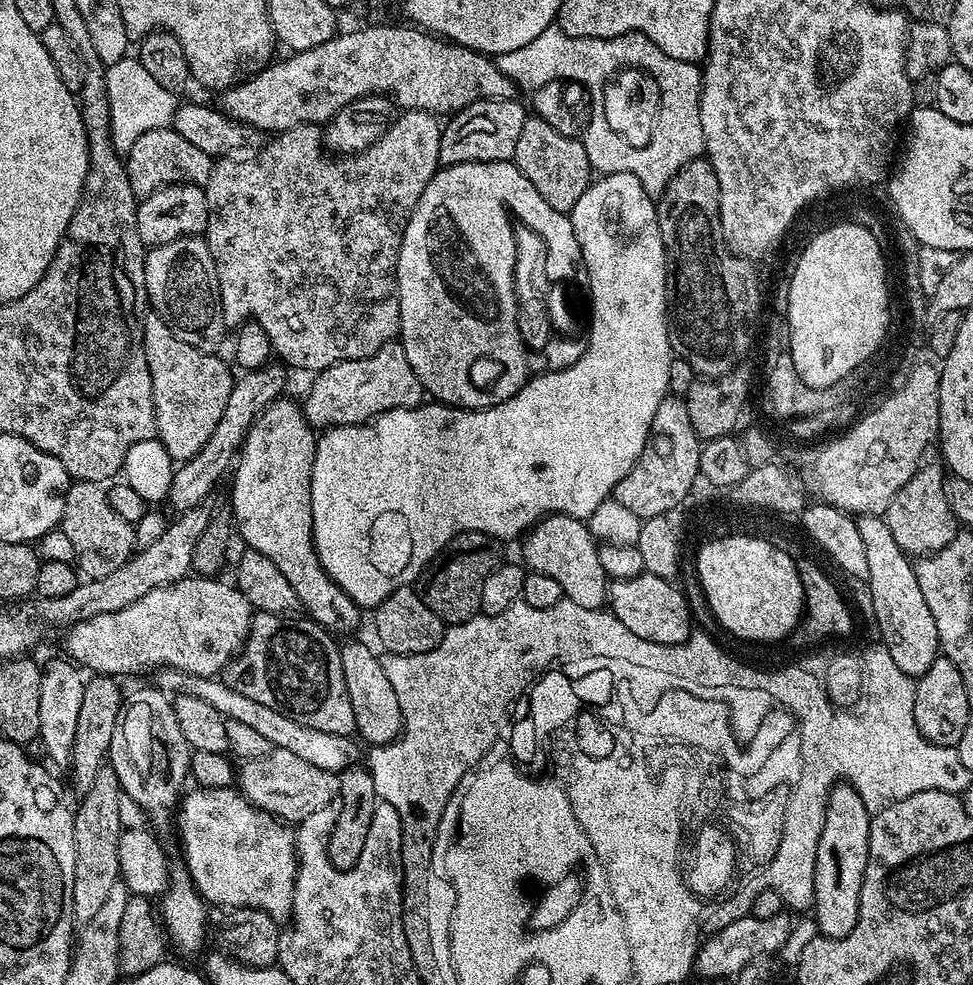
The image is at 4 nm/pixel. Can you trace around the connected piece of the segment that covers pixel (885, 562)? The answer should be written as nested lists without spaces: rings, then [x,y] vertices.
[[[858,516],[855,521],[858,534],[862,534],[866,562],[870,566],[866,587],[872,599],[872,616],[880,631],[879,643],[888,651],[890,658],[894,658],[902,674],[919,678],[930,670],[930,662],[941,655],[941,648],[934,617],[918,586],[917,569],[912,569],[913,561],[908,553],[898,546],[898,542],[894,542],[894,534],[890,534],[890,526],[883,516]]]

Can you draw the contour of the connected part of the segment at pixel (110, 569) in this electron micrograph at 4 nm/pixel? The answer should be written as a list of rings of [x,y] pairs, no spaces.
[[[89,480],[69,483],[58,526],[70,537],[70,542],[74,546],[75,567],[79,575],[89,580],[106,578],[106,574],[114,574],[114,570],[125,564],[138,548],[137,529],[111,508],[110,498],[103,483],[95,484]]]

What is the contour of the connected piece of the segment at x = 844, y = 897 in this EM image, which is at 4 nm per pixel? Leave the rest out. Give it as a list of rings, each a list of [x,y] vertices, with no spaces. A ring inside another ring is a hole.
[[[847,782],[837,783],[828,793],[826,822],[818,842],[814,874],[814,913],[819,935],[842,938],[858,922],[862,878],[868,861],[868,831],[872,825],[868,807]]]

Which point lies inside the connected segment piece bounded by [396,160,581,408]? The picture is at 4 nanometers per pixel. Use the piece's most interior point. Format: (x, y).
(460, 237)

